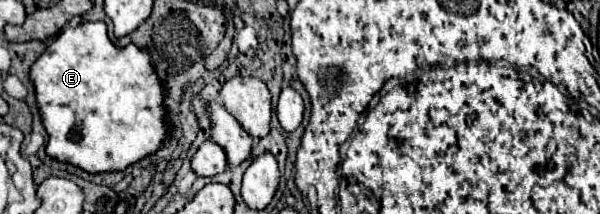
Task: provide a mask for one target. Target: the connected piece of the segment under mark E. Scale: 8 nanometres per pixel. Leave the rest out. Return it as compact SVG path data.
M80 22L78 26L62 30L54 44L32 64L30 78L48 132L46 154L50 158L68 162L86 172L118 172L158 152L170 138L170 122L166 120L164 106L166 86L150 60L150 50L136 44L116 46L108 38L106 22Z

